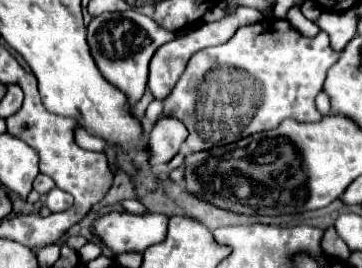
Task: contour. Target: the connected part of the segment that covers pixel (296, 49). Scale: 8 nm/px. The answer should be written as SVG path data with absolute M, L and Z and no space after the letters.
M269 17L237 29L223 45L197 51L163 101L163 115L173 115L187 125L189 137L185 147L191 153L227 145L257 131L275 129L283 119L313 123L321 119L315 97L337 59L339 53L331 49L327 33L309 39L285 19Z

